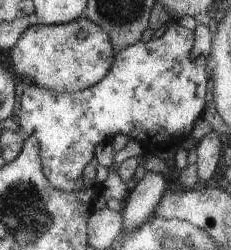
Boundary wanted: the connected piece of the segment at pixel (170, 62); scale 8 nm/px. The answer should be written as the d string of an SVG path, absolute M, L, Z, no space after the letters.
M172 22L164 34L148 42L135 43L115 54L109 72L89 88L74 92L47 90L37 85L26 84L21 94L21 106L17 112L20 130L38 140L44 175L54 189L72 193L81 190L84 167L94 157L95 146L111 142L115 134L125 134L143 146L145 154L167 149L175 142L191 136L195 122L203 116L207 105L207 85L211 81L207 73L205 57L193 58L194 31Z

